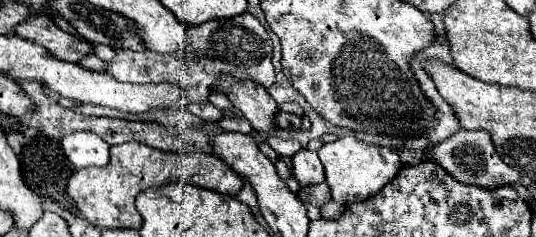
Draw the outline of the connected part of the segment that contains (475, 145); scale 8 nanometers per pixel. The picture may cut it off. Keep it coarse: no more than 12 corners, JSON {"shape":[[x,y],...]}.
{"shape":[[458,130],[434,160],[452,178],[480,188],[520,180],[484,130]]}

